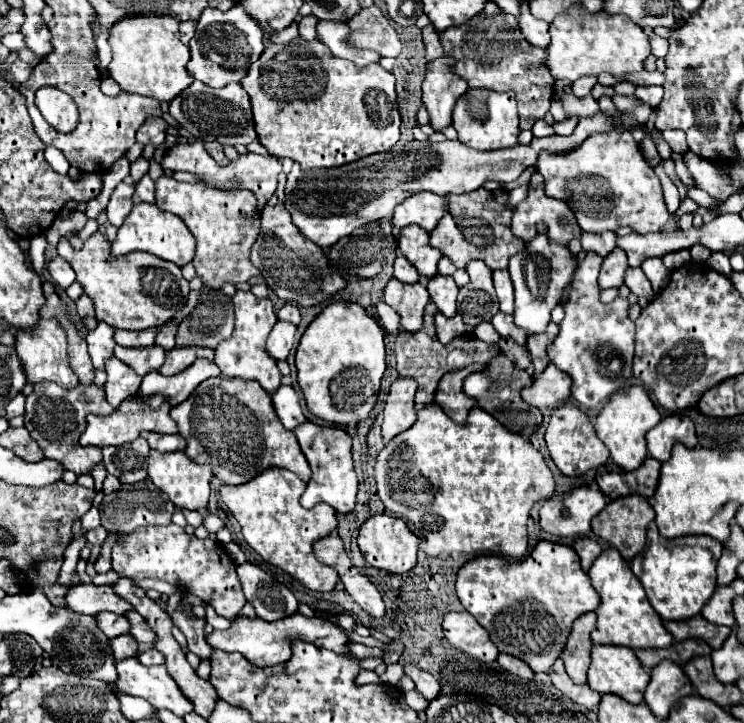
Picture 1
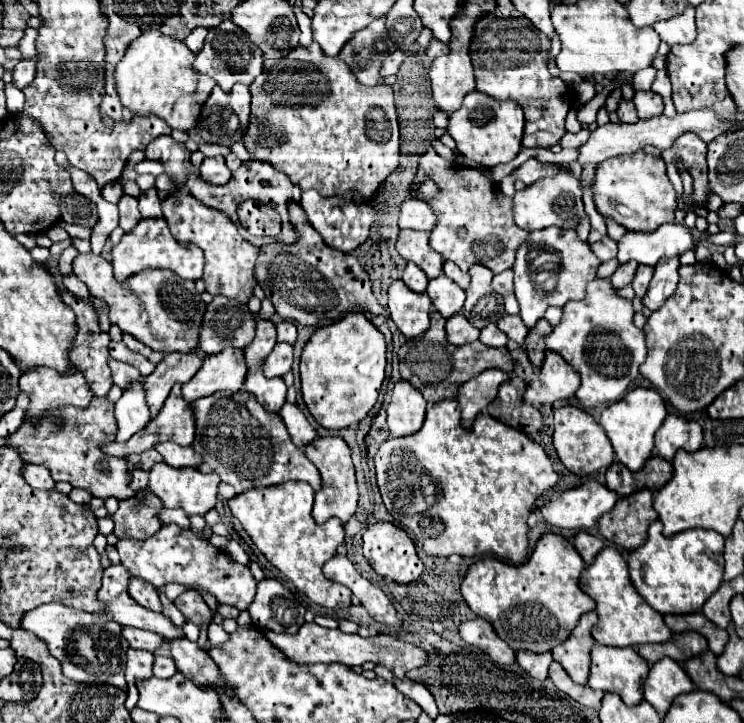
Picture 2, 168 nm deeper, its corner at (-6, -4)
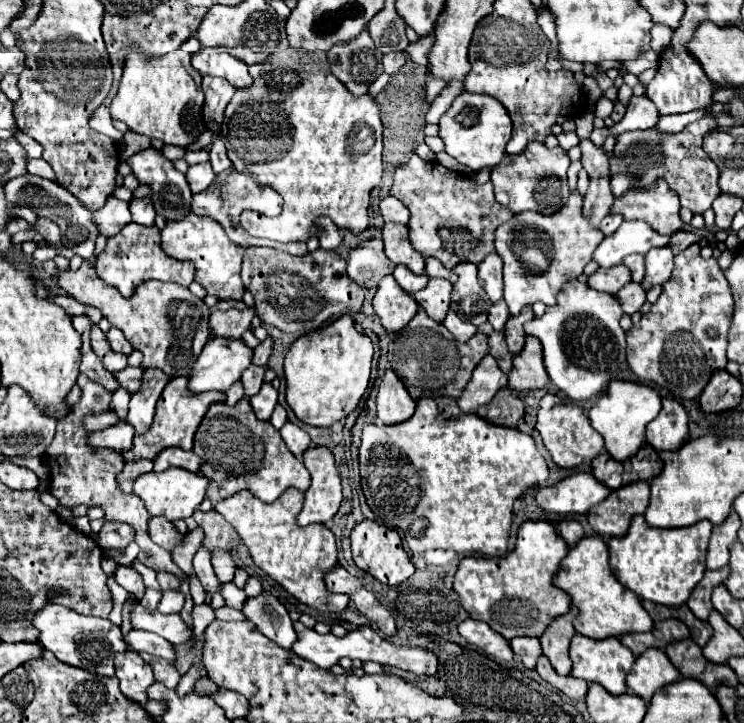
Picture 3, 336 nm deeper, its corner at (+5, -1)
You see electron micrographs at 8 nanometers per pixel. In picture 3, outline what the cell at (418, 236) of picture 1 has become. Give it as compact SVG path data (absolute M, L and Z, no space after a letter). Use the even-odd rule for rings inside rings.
M385 223L383 225L383 241L385 253L395 265L409 267L415 275L421 275L425 269L425 259L411 247L407 225L401 223Z

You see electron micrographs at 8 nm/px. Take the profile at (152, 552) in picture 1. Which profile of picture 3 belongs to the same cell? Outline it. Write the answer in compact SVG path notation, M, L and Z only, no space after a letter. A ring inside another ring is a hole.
M165 517L149 519L149 537L163 549L173 549L177 543L183 541L183 537L175 531L173 523L169 523Z

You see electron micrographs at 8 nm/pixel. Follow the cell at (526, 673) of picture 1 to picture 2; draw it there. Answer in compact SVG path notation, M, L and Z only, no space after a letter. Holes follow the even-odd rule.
M518 652L516 664L534 680L546 680L548 678L548 666L552 664L552 654L530 654L530 652Z

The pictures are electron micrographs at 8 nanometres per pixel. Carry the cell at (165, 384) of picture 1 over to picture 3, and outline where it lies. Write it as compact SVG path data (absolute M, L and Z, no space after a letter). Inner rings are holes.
M213 337L201 351L191 379L189 389L195 393L221 391L225 393L241 373L251 365L253 349L245 345L243 339Z

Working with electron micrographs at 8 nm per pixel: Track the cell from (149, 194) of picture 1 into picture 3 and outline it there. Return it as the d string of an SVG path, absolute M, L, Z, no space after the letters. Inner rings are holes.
M149 197L131 199L129 207L131 207L133 223L139 223L139 225L145 225L145 227L155 225L155 209L153 209L153 203L151 203Z

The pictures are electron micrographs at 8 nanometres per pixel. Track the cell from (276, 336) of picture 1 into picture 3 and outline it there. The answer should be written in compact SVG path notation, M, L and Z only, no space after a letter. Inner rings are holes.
M257 365L247 367L247 371L241 375L241 383L245 387L245 397L257 395L257 391L261 389L261 383L263 383L263 373L265 373L265 367L257 367Z

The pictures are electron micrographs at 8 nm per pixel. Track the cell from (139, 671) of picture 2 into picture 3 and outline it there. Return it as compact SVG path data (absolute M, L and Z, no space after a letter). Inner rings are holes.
M121 653L115 657L117 679L121 681L121 691L129 699L145 705L147 703L147 687L153 683L153 669L145 663L137 653Z

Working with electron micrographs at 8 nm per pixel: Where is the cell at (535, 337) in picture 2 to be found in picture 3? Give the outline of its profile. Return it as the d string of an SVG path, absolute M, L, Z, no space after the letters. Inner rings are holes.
M523 307L519 315L511 317L509 323L505 323L505 331L503 331L503 333L505 333L505 341L507 341L507 347L509 347L509 351L511 351L513 355L517 355L517 353L523 349L523 345L525 345L523 323L529 321L529 319L533 319L531 307Z

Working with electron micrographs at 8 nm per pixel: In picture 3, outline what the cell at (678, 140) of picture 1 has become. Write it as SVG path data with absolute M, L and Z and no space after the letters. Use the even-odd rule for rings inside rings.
M701 119L691 123L677 135L665 135L657 129L625 131L625 135L619 135L613 147L613 157L609 159L609 185L613 197L621 197L627 189L651 187L657 179L663 179L671 191L679 193L683 207L691 209L693 213L705 213L713 205L713 199L717 199L717 195L721 193L719 167L703 151L703 135L713 131L715 127L717 121Z

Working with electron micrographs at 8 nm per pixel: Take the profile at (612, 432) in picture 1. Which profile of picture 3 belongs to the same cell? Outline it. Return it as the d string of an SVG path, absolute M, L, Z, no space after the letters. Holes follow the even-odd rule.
M617 381L609 383L605 389L605 395L597 399L597 403L589 411L591 425L603 435L605 439L605 449L613 459L629 459L629 455L635 455L645 443L645 425L653 421L653 417L661 411L661 395L657 389L641 383L631 383L631 381Z

